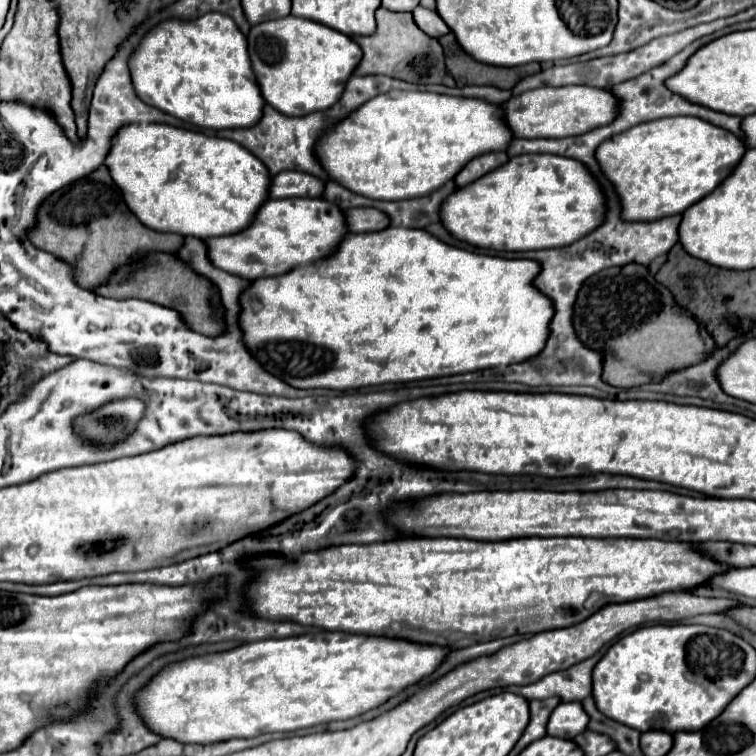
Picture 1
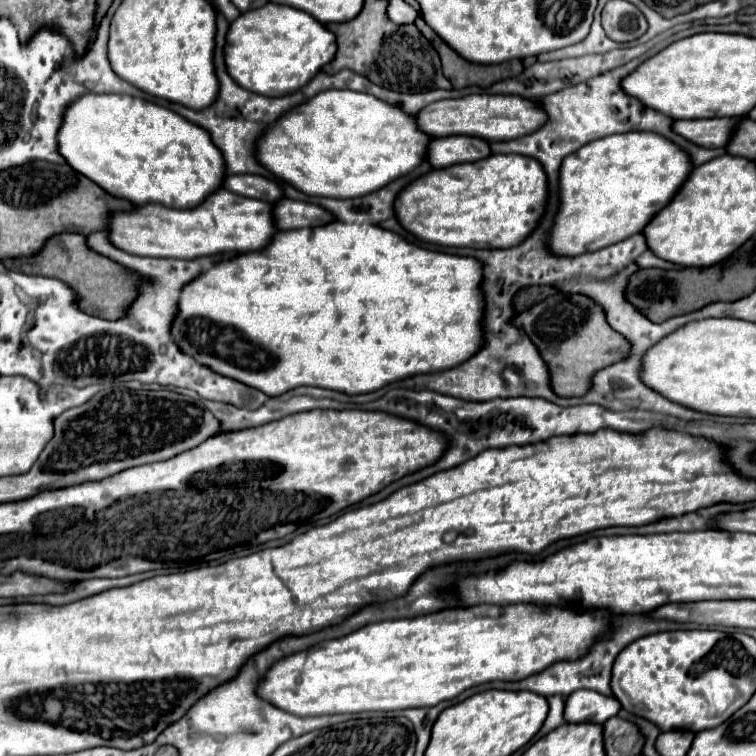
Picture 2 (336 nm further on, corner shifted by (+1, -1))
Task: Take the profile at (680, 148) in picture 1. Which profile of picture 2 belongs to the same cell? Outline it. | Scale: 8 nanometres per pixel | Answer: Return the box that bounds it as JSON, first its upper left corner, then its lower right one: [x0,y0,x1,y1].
[548,132,692,256]

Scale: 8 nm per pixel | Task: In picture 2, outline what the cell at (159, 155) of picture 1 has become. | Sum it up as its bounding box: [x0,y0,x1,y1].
[58,92,224,208]

